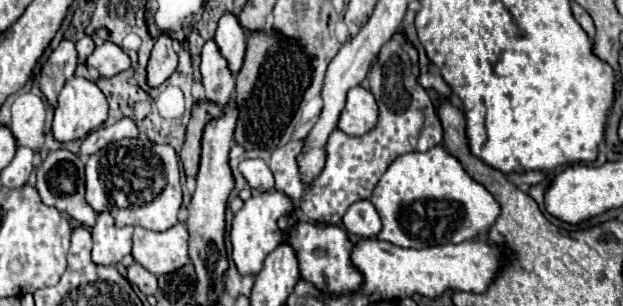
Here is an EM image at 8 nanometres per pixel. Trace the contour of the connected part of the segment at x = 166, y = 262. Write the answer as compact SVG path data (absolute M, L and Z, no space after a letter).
M182 222L164 230L152 232L136 228L132 236L132 256L148 272L162 276L188 264L188 230Z

